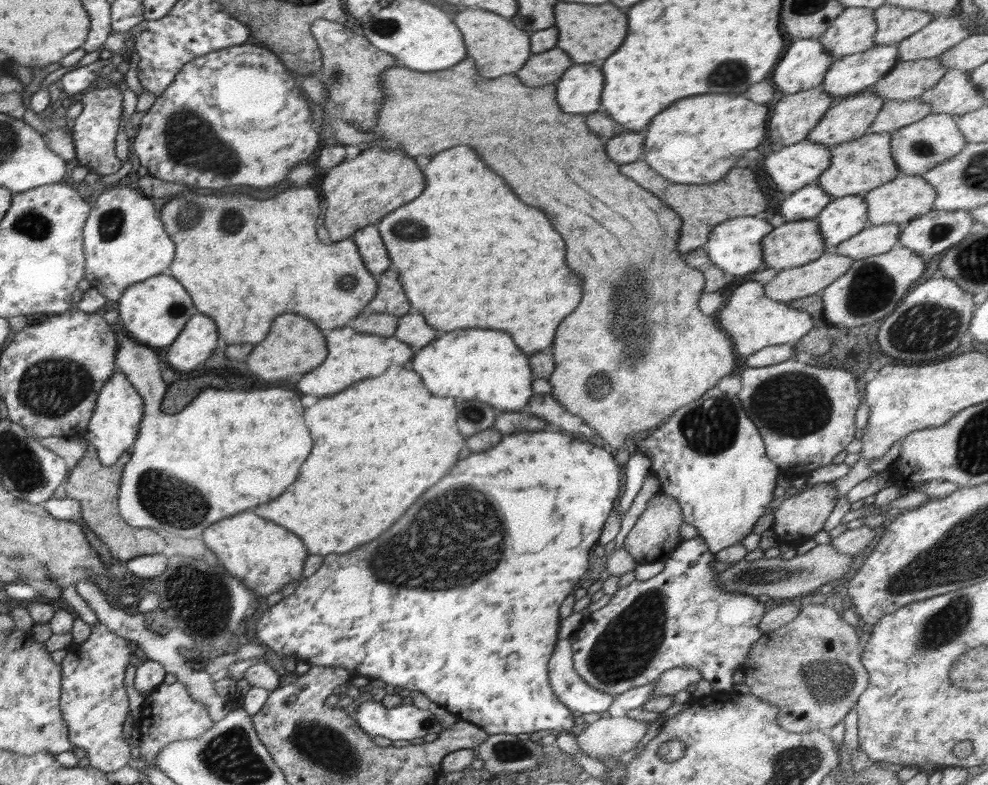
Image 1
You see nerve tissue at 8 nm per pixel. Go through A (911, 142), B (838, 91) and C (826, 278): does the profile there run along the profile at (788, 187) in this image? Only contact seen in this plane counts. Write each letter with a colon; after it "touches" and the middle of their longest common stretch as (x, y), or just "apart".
A: apart
B: apart
C: apart

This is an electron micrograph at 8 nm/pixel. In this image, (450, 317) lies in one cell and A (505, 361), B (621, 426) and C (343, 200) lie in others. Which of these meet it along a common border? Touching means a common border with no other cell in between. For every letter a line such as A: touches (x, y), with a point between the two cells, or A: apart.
A: touches (493, 329)
B: touches (533, 207)
C: touches (407, 202)

